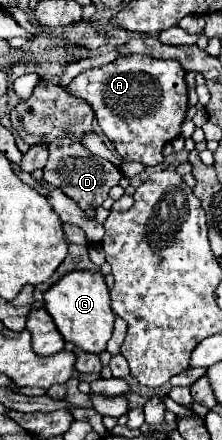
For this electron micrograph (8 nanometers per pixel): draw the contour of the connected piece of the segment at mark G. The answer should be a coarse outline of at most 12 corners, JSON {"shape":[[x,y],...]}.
{"shape":[[69,272],[45,292],[65,342],[101,354],[115,312],[101,272]]}

